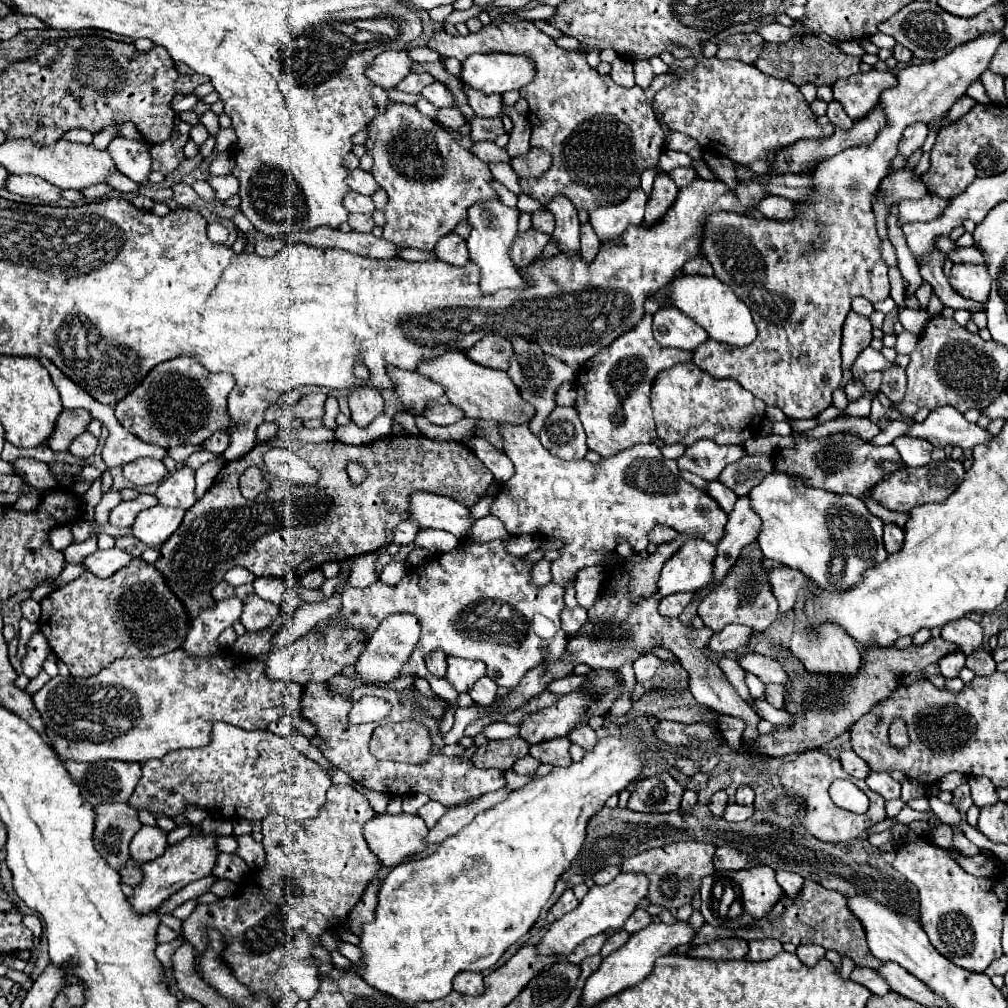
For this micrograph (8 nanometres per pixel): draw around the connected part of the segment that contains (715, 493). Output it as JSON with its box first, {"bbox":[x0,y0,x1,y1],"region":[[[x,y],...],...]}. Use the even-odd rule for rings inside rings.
{"bbox":[707,481,737,513],"region":[[[711,481],[707,493],[723,507],[725,513],[731,513],[731,511],[733,511],[733,505],[735,505],[735,501],[737,501],[737,495],[735,495],[729,487],[725,487],[725,485],[719,483],[719,481]]]}

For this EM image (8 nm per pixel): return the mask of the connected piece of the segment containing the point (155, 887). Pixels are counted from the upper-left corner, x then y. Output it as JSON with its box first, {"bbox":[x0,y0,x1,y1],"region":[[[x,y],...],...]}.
{"bbox":[127,835,219,915],"region":[[[191,835],[191,837],[183,839],[181,843],[167,847],[167,851],[161,857],[141,865],[143,879],[137,887],[133,887],[133,895],[127,897],[131,909],[137,915],[147,915],[147,913],[155,911],[169,895],[173,895],[181,887],[185,887],[185,885],[201,879],[201,877],[211,875],[215,861],[217,861],[217,855],[219,855],[219,851],[215,847],[213,835]]]}

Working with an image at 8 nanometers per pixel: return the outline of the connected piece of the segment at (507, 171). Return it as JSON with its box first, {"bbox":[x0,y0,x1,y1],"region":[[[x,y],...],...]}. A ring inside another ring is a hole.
{"bbox":[489,163,521,195],"region":[[[491,163],[489,165],[493,177],[503,183],[507,189],[511,189],[515,195],[521,195],[521,187],[519,187],[519,181],[517,181],[517,175],[513,173],[511,165],[509,163]]]}

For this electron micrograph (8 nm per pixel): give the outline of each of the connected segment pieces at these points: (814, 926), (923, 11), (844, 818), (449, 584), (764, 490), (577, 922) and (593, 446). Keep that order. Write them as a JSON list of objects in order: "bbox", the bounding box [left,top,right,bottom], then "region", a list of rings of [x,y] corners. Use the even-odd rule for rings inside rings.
[{"bbox":[691,881,883,969],"region":[[[805,881],[803,889],[799,891],[799,895],[795,899],[783,897],[771,911],[767,917],[755,921],[751,927],[745,929],[725,929],[725,927],[711,927],[711,925],[703,925],[691,945],[701,945],[707,943],[707,939],[745,939],[745,941],[753,941],[753,939],[767,939],[773,937],[781,943],[795,943],[795,945],[803,945],[803,943],[815,943],[821,945],[825,949],[833,949],[841,955],[847,955],[855,967],[867,967],[867,969],[879,969],[883,963],[873,959],[873,955],[867,949],[867,941],[865,941],[865,931],[861,927],[861,923],[855,919],[855,915],[847,909],[847,901],[841,893],[837,891],[829,891],[825,887],[821,887],[815,881]]]},{"bbox":[877,1,1005,61],"region":[[[913,1],[907,7],[903,7],[899,13],[895,13],[893,17],[883,21],[877,29],[885,35],[895,37],[895,41],[905,45],[915,57],[919,57],[923,61],[933,61],[933,59],[945,57],[949,51],[953,51],[953,47],[957,47],[965,41],[973,41],[975,37],[979,37],[985,31],[1001,29],[1003,25],[1005,25],[1005,3],[1003,1],[995,3],[993,7],[985,9],[983,13],[979,13],[977,17],[971,17],[971,19],[955,17],[955,15],[939,9],[939,5],[933,1],[925,1],[925,3]]]},{"bbox":[779,751,887,843],"region":[[[803,751],[795,761],[789,761],[789,763],[783,763],[779,767],[779,779],[781,779],[781,785],[787,793],[791,795],[797,795],[797,797],[803,797],[807,801],[807,807],[803,809],[803,817],[801,817],[801,823],[803,827],[817,839],[821,841],[831,841],[831,843],[839,843],[839,841],[849,841],[849,839],[855,839],[859,837],[867,827],[875,825],[877,821],[883,821],[887,815],[885,815],[885,799],[877,793],[873,793],[865,781],[859,781],[855,777],[849,777],[841,763],[833,757],[829,757],[827,753],[823,751]],[[833,779],[849,779],[851,783],[855,783],[859,789],[863,789],[863,793],[871,799],[871,805],[869,805],[869,811],[863,813],[863,815],[857,815],[857,813],[851,813],[851,811],[845,811],[841,807],[837,807],[831,797],[829,797],[829,785]]]},{"bbox":[329,539,565,708],"region":[[[461,539],[457,547],[449,553],[439,553],[438,557],[433,557],[431,563],[425,565],[425,569],[413,569],[411,575],[401,579],[397,585],[385,585],[383,581],[377,581],[369,587],[357,589],[357,587],[347,587],[343,579],[337,589],[345,589],[341,593],[343,609],[331,617],[329,621],[339,621],[339,617],[345,617],[353,627],[361,627],[367,635],[371,635],[381,619],[393,613],[411,613],[417,615],[421,621],[421,639],[417,649],[413,651],[407,671],[401,673],[417,673],[419,677],[425,678],[433,692],[443,699],[449,708],[456,703],[458,693],[448,682],[446,677],[437,678],[425,671],[425,661],[423,657],[433,651],[441,649],[447,655],[457,655],[457,657],[467,657],[467,659],[481,659],[487,665],[487,675],[501,687],[517,687],[519,679],[533,669],[535,665],[543,663],[545,659],[559,659],[565,651],[565,631],[561,629],[561,609],[565,607],[561,585],[543,585],[537,587],[529,581],[531,569],[535,561],[527,557],[517,557],[507,553],[507,539],[495,539],[487,543],[477,543],[473,539]]]},{"bbox":[749,473,887,591],"region":[[[769,473],[757,487],[749,493],[753,511],[761,517],[763,527],[757,537],[761,551],[767,559],[779,561],[787,567],[793,567],[813,579],[825,591],[845,591],[857,585],[863,579],[867,567],[875,567],[887,559],[883,547],[883,523],[869,513],[861,499],[853,495],[833,495],[823,489],[805,487],[799,477],[789,477],[783,473]]]},{"bbox":[537,873,649,957],"region":[[[619,873],[613,883],[605,885],[605,887],[599,887],[599,885],[593,885],[589,889],[589,893],[585,895],[585,899],[579,903],[577,909],[573,909],[571,913],[563,915],[561,919],[557,919],[551,929],[545,933],[545,937],[541,939],[541,943],[537,945],[539,951],[543,955],[547,953],[557,953],[557,955],[563,955],[567,957],[569,953],[573,953],[573,949],[585,941],[587,937],[593,937],[593,935],[599,935],[603,933],[605,929],[621,929],[623,923],[629,919],[629,915],[637,909],[639,901],[645,899],[647,895],[647,889],[649,889],[649,879],[645,873]]]},{"bbox":[575,313,693,457],"region":[[[645,313],[643,321],[635,329],[627,331],[587,361],[577,373],[575,399],[575,409],[587,433],[587,447],[601,457],[613,457],[633,445],[653,443],[657,439],[657,431],[649,401],[651,385],[661,371],[677,363],[687,363],[691,357],[693,353],[689,351],[659,345],[651,333],[651,315]]]}]

